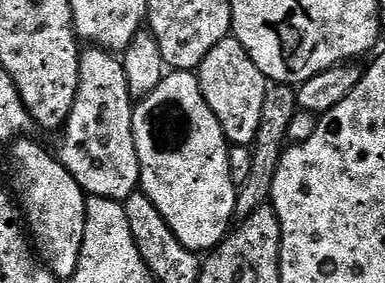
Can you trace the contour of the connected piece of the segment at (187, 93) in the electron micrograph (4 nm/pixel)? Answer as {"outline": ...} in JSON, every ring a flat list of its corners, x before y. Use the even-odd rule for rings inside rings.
{"outline":[[175,70,167,73,159,87,149,97,143,97,135,105,134,143,142,169,141,193,147,194,152,204,156,204,160,216,164,216,180,244,195,252,213,251,232,229,230,221,235,221,236,218,239,187,235,186,230,175,230,146,212,108,208,108,204,100,197,77,191,71],[177,118,186,125,179,138,170,138,167,142,162,138,154,138,154,126,174,122]]}

